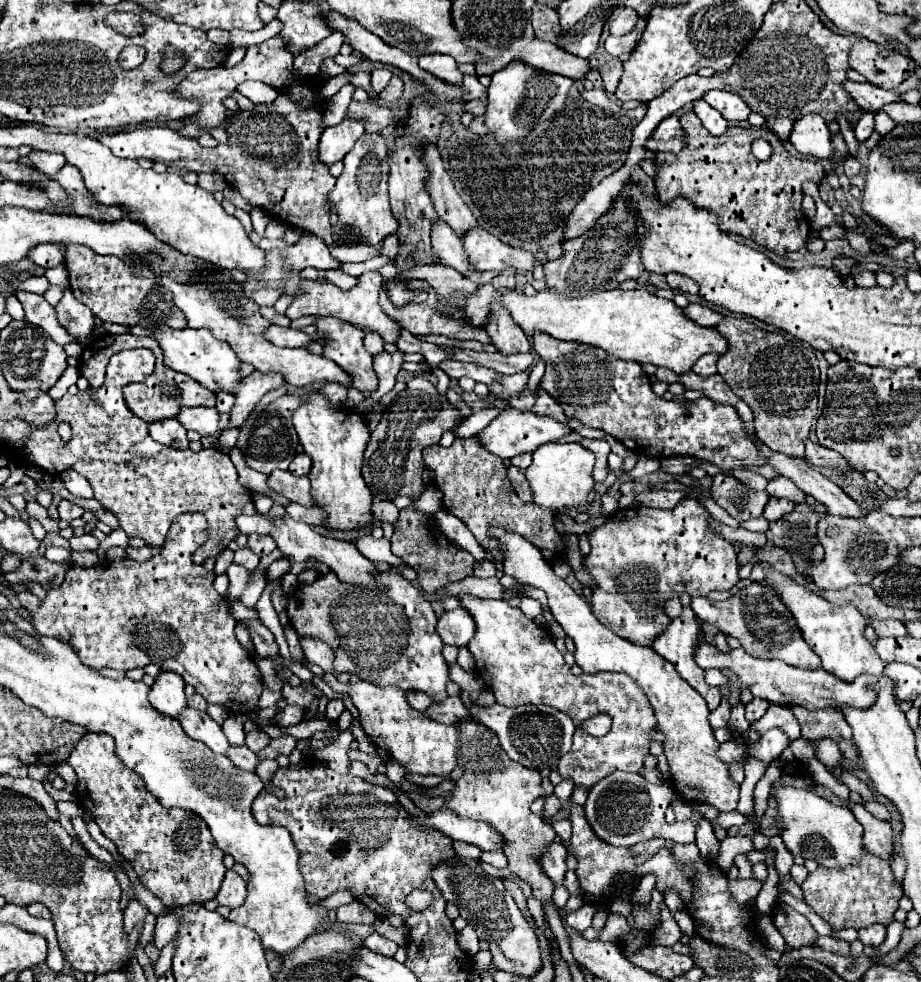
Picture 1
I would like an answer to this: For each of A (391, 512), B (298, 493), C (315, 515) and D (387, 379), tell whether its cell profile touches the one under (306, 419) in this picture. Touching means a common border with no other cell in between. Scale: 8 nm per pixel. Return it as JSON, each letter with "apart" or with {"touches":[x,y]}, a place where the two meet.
{"A":{"touches":[371,510]},"B":{"touches":[311,490]},"C":{"touches":[324,510]},"D":"apart"}

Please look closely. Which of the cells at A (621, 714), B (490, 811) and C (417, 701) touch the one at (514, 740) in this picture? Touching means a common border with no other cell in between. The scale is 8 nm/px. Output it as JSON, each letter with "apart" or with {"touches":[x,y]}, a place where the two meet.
{"A":{"touches":[551,707]},"B":{"touches":[501,746]},"C":"apart"}

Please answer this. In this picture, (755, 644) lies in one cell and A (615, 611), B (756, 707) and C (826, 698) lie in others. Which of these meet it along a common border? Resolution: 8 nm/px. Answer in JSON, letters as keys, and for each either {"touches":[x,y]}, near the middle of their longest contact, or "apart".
{"A":{"touches":[699,595]},"B":"apart","C":{"touches":[778,659]}}

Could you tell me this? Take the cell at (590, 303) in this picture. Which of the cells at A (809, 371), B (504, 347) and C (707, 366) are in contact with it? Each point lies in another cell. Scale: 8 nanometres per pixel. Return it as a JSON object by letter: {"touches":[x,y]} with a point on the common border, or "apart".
{"A":{"touches":[724,338]},"B":{"touches":[509,315]},"C":{"touches":[703,354]}}

